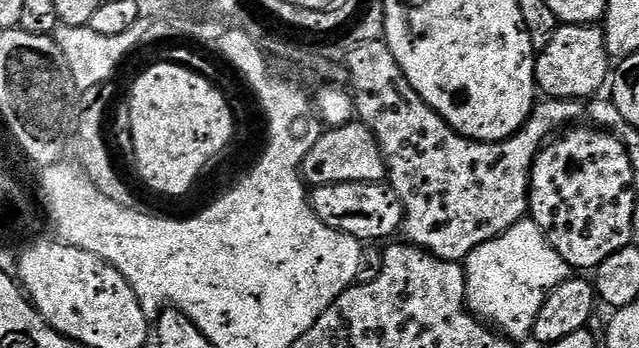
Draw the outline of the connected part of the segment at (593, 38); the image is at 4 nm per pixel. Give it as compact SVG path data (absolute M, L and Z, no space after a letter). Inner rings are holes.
M561 24L556 29L554 38L550 38L550 46L542 50L536 57L536 86L545 97L553 100L582 100L595 97L600 87L610 80L610 57L606 50L603 27L596 24Z

